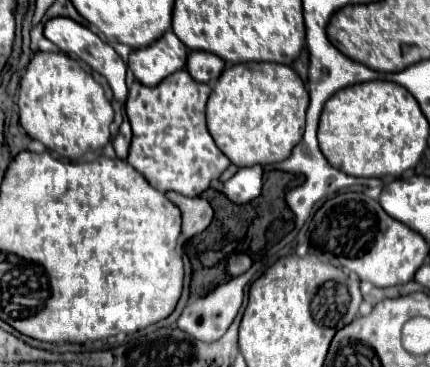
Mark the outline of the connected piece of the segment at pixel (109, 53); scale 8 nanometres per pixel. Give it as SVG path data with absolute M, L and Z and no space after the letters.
M56 17L56 19L50 19L46 21L44 25L44 37L50 39L56 47L60 47L64 53L72 53L76 57L80 57L84 63L88 63L94 71L98 71L100 75L106 77L108 85L112 87L114 91L114 97L118 103L124 103L126 101L126 95L128 95L128 89L126 89L126 63L118 57L118 53L108 45L104 43L98 35L94 35L88 27L84 25L78 25L76 21L68 19L68 17Z

